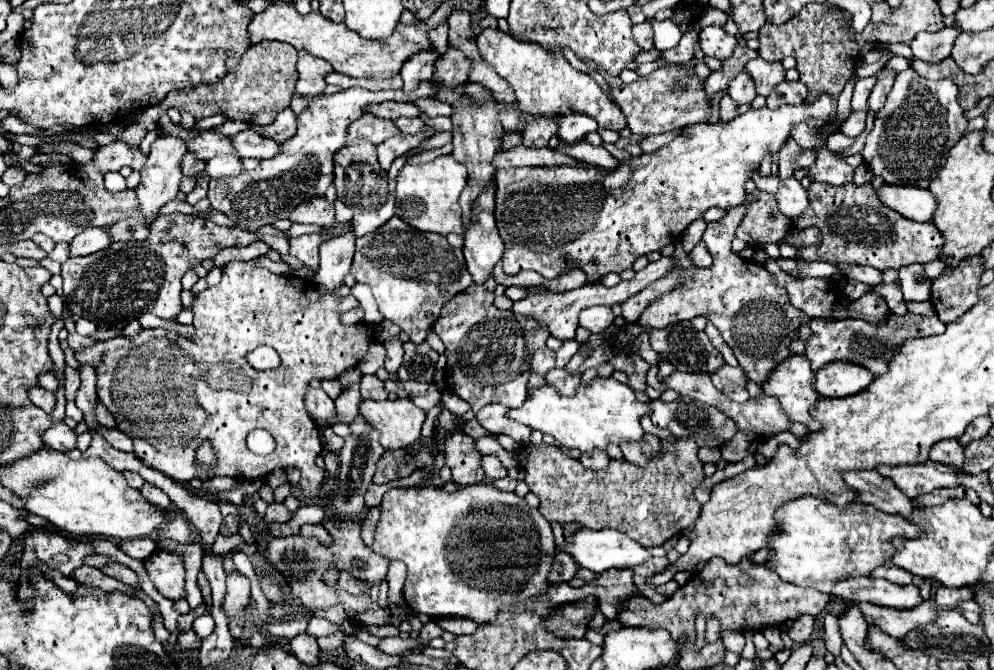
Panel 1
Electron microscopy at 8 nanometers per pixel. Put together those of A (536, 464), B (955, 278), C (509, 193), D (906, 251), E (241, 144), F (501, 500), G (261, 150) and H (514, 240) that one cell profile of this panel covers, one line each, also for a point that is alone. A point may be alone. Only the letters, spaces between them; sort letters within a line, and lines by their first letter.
A
B
C H
D
E G
F

